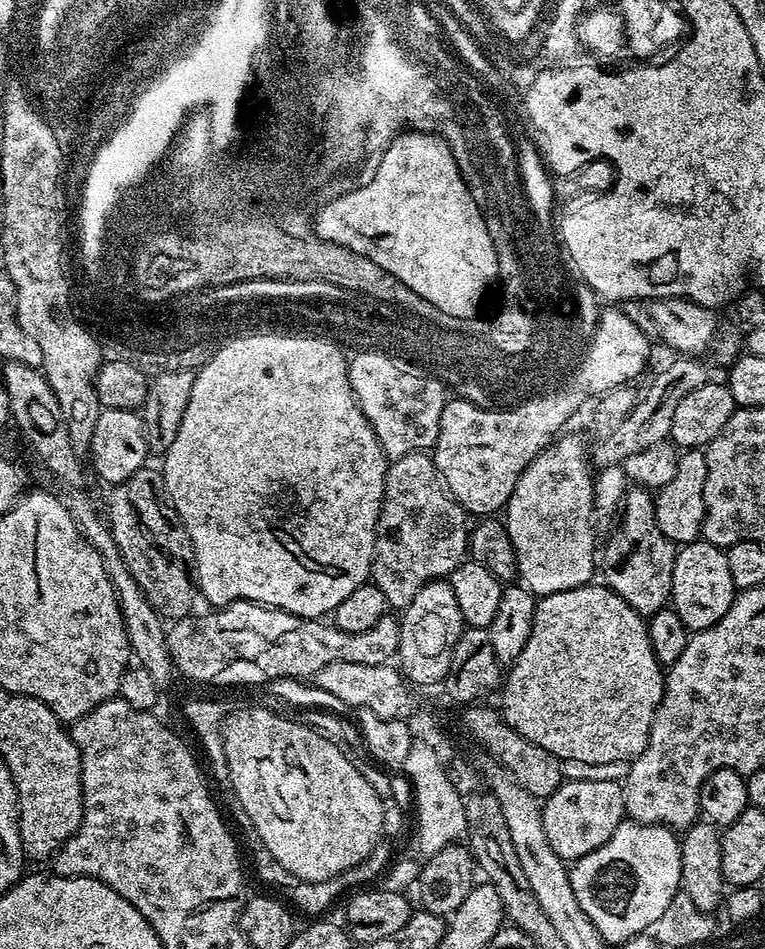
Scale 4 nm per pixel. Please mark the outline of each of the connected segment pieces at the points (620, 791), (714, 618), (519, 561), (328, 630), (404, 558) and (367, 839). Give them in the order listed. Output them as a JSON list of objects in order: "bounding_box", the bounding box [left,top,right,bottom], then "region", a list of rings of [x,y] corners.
[{"bounding_box":[541,780,625,862],"region":[[[617,780],[586,782],[563,781],[554,794],[545,797],[541,805],[543,830],[554,852],[566,862],[575,862],[614,836],[625,819],[624,787]]]},{"bounding_box":[671,538,738,632],"region":[[[701,538],[693,544],[683,545],[677,551],[674,562],[674,582],[672,583],[671,607],[676,609],[678,618],[692,632],[712,628],[730,610],[738,590],[730,578],[730,566],[726,566],[725,549],[715,548]]]},{"bounding_box":[506,435,598,598],"region":[[[568,435],[553,440],[529,462],[506,505],[518,580],[537,598],[589,583],[592,571],[598,568],[598,540],[596,544],[592,529],[595,494],[590,448],[578,437]]]},{"bounding_box":[280,618,400,670],"region":[[[385,618],[380,620],[370,630],[362,630],[358,634],[344,632],[341,628],[328,624],[303,624],[293,631],[287,631],[280,638],[284,644],[284,664],[292,668],[292,664],[312,664],[312,668],[322,670],[328,663],[335,660],[346,662],[382,664],[389,658],[396,656],[400,645],[400,621],[399,619]]]},{"bounding_box":[370,451,470,610],"region":[[[427,451],[411,452],[389,463],[384,497],[376,523],[376,545],[370,577],[371,583],[375,584],[378,590],[382,590],[389,609],[403,610],[410,606],[422,586],[426,586],[431,580],[451,577],[452,571],[464,563],[470,531],[469,521],[464,519],[464,507],[453,498],[435,459]]]},{"bounding_box":[222,708,384,881],"region":[[[240,708],[237,712],[229,711],[224,717],[222,747],[224,747],[224,764],[228,767],[228,780],[232,783],[232,792],[236,795],[236,800],[240,803],[241,810],[248,815],[248,820],[252,823],[253,830],[256,831],[255,839],[259,843],[264,844],[266,850],[270,850],[270,854],[274,854],[276,861],[288,870],[290,874],[296,876],[299,881],[329,880],[334,878],[346,870],[358,866],[375,850],[376,845],[381,843],[384,836],[382,798],[378,798],[374,786],[370,786],[370,782],[366,782],[366,778],[362,778],[362,774],[354,766],[352,756],[347,752],[338,750],[338,746],[326,742],[326,738],[319,736],[311,726],[299,724],[295,718],[288,717],[287,720],[286,717],[279,716],[278,713],[271,712],[268,708]]]}]

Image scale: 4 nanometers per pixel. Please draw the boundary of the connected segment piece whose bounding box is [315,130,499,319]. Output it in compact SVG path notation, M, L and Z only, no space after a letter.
M402 131L393 141L386 154L382 154L381 166L374 175L373 181L368 185L359 185L354 187L353 192L348 192L345 196L340 196L337 200L332 200L329 204L320 204L315 216L315 225L317 233L323 240L329 240L332 244L337 244L343 248L349 248L354 254L362 254L370 258L382 270L394 274L394 278L400 280L401 285L407 291L413 292L416 297L421 296L427 302L433 303L445 314L452 314L455 318L470 319L475 317L481 310L480 303L484 300L484 295L488 292L488 287L492 283L497 283L499 277L498 255L495 253L494 242L491 241L490 233L487 229L487 222L484 221L484 215L475 205L474 198L471 197L470 190L463 182L463 176L459 172L458 164L454 160L454 154L448 149L448 144L439 134L433 134L431 131Z

